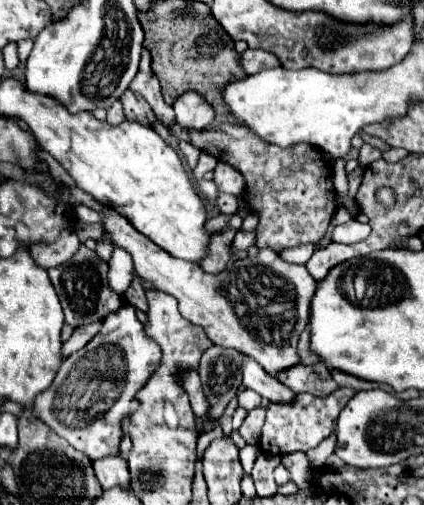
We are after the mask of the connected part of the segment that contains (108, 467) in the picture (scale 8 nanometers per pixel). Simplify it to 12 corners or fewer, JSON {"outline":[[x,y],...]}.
{"outline":[[121,456],[93,462],[101,486],[127,486],[129,466]]}

